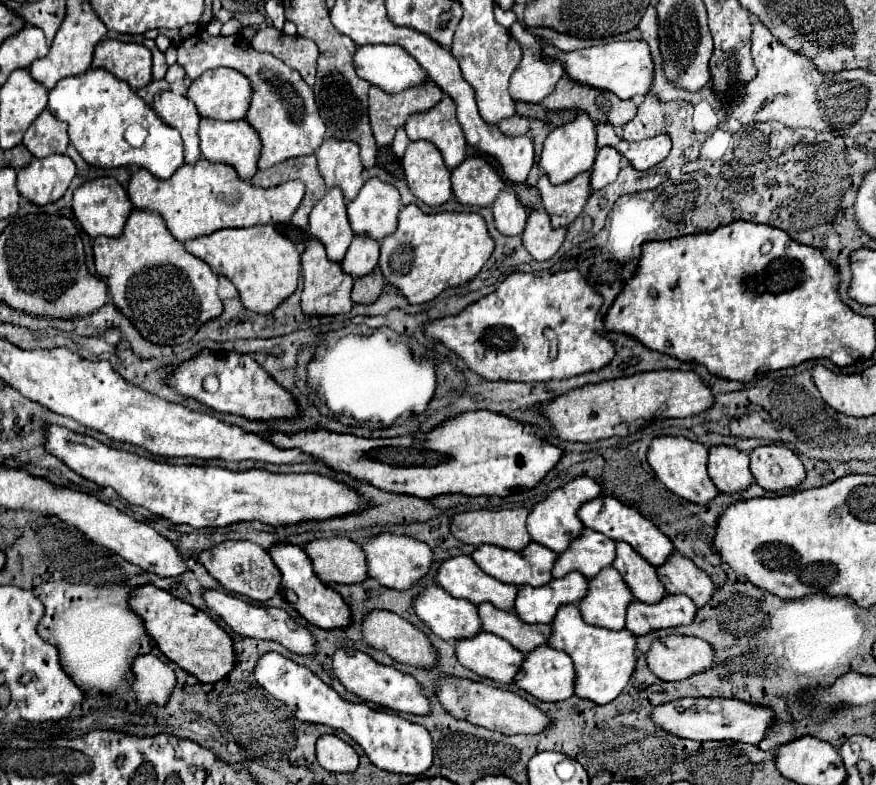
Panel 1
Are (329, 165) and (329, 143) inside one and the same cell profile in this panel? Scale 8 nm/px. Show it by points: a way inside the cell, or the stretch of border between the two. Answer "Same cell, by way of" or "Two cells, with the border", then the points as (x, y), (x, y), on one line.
Same cell, by way of (327, 154)

